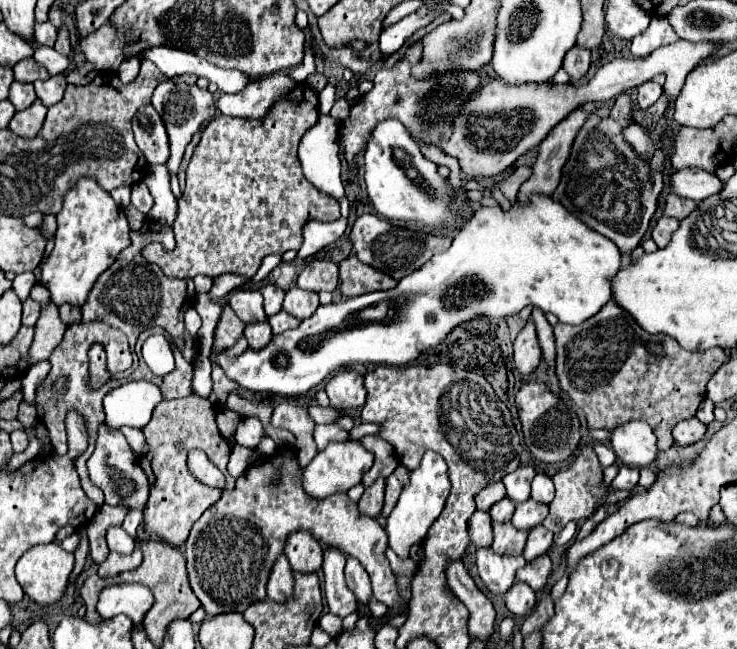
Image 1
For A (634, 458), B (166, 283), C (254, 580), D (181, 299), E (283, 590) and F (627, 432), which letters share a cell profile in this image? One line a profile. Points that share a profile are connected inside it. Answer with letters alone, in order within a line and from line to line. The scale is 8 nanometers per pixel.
A F
B D
C
E

